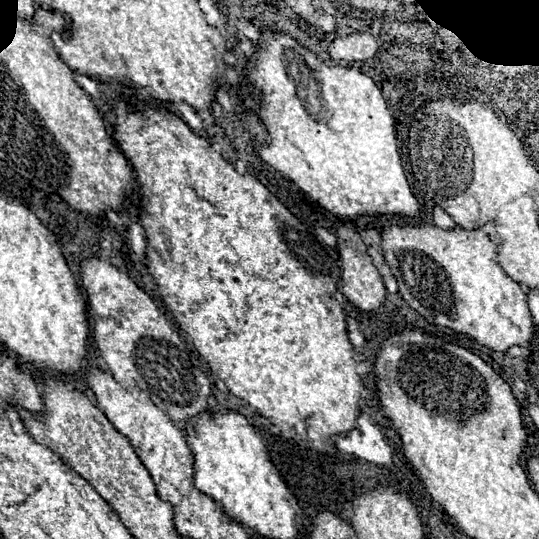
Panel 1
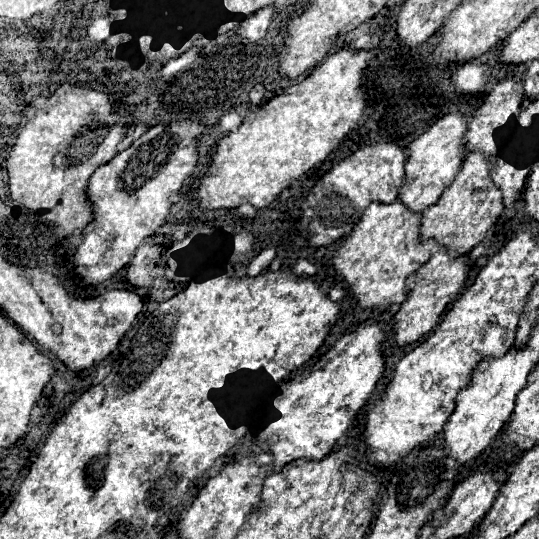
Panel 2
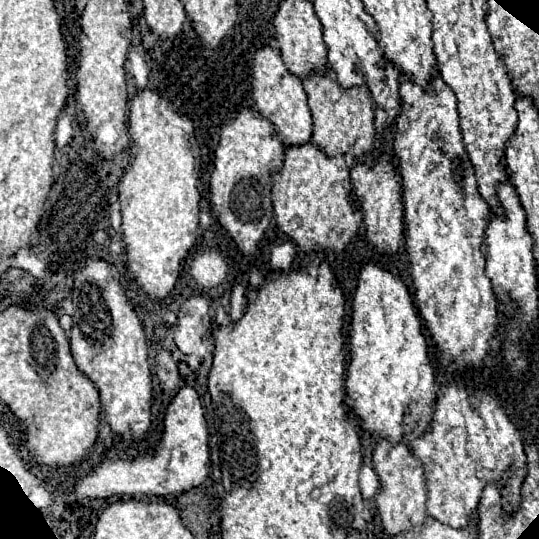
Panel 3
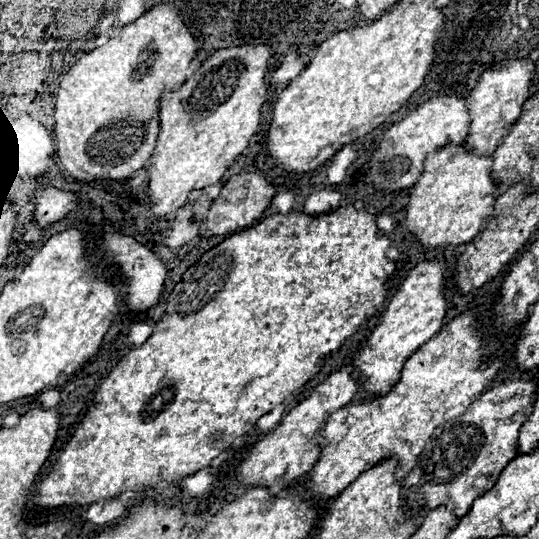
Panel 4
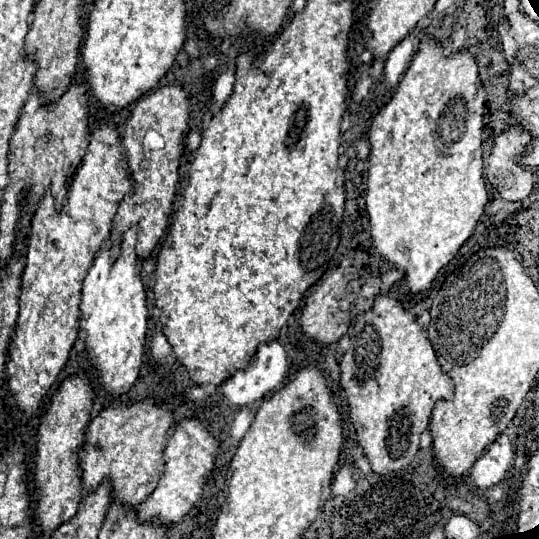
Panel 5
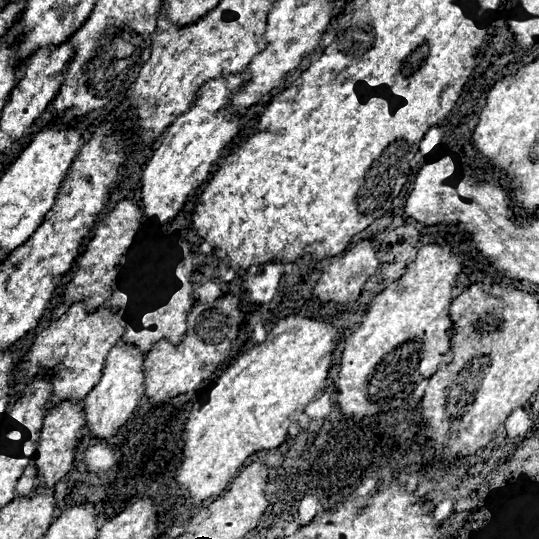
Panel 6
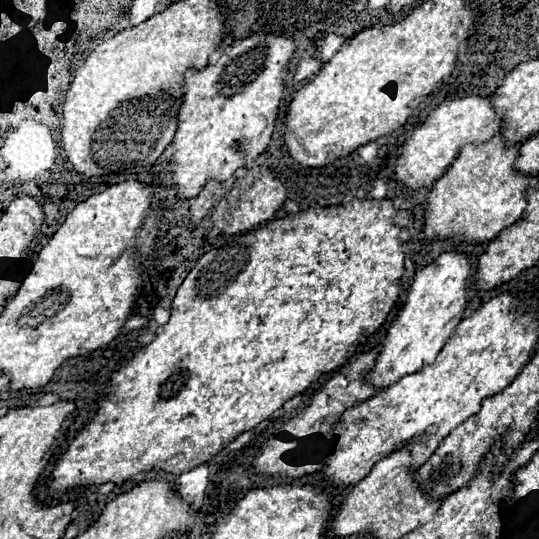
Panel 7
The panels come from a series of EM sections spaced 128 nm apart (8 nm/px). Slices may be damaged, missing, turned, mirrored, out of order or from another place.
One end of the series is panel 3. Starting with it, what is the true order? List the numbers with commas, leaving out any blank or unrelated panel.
3, 2, 6, 4, 7, 5, 1

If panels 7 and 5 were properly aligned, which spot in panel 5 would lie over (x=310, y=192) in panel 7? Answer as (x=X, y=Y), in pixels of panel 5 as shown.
(x=287, y=331)

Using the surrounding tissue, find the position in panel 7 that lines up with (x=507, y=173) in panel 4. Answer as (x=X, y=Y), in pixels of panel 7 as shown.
(x=508, y=190)

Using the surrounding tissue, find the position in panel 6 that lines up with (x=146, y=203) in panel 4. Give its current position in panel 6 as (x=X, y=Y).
(x=436, y=274)

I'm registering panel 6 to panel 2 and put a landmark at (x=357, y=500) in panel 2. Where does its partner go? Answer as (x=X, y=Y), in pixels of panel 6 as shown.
(x=176, y=35)

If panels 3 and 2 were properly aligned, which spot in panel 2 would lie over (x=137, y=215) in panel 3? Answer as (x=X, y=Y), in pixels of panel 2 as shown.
(x=231, y=149)

